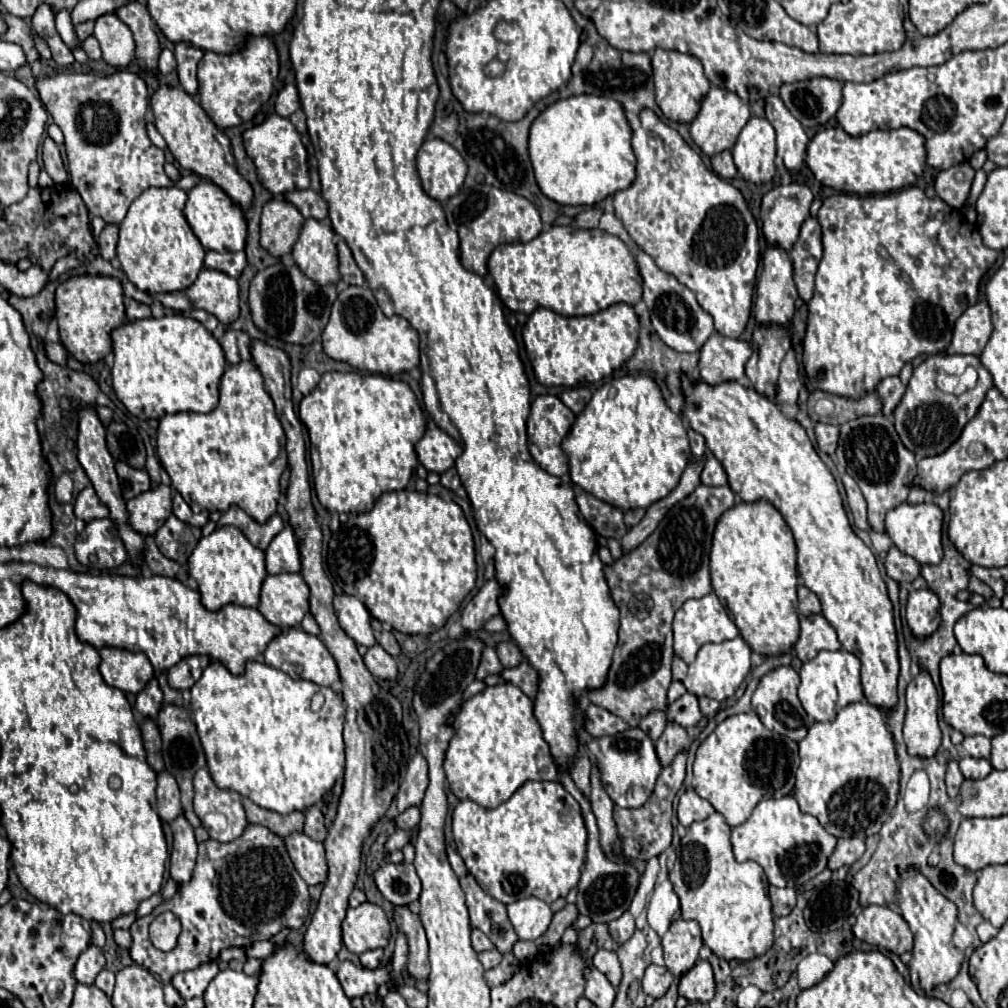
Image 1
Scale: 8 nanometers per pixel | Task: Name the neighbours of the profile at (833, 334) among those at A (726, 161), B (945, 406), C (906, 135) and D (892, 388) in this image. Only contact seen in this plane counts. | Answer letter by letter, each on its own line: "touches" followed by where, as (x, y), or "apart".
A: apart
B: touches (936, 353)
C: touches (872, 193)
D: touches (884, 377)

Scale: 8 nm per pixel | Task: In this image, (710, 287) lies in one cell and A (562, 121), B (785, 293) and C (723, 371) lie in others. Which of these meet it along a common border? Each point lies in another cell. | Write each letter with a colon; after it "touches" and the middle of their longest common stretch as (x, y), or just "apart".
A: touches (635, 166)
B: touches (756, 279)
C: touches (726, 336)

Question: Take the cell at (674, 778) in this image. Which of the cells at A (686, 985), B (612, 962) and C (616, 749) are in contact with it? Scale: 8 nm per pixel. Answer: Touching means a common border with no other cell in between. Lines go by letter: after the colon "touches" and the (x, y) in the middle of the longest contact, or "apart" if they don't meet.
A: apart
B: apart
C: touches (648, 797)

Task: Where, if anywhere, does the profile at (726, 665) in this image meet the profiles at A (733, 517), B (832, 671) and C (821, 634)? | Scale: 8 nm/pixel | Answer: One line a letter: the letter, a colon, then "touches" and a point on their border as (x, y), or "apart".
A: touches (747, 643)
B: apart
C: apart

